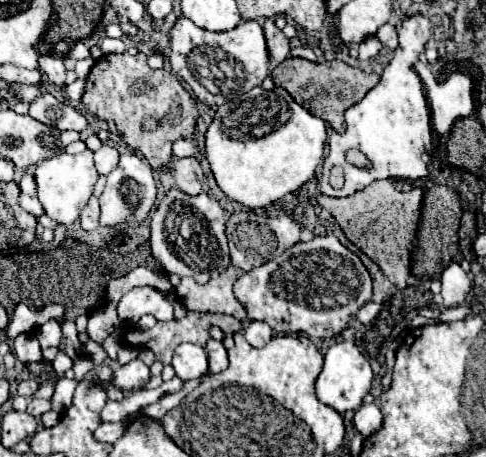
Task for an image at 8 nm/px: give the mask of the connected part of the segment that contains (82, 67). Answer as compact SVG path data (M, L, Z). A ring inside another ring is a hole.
M92 57L83 60L78 60L75 64L75 69L74 69L77 77L86 80L95 62L96 61Z

